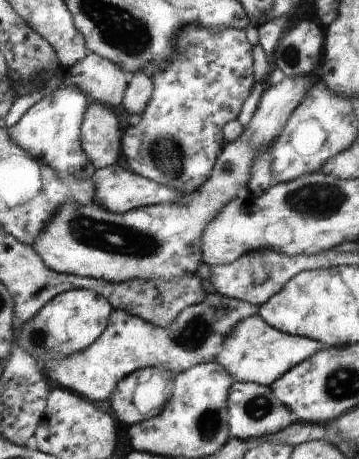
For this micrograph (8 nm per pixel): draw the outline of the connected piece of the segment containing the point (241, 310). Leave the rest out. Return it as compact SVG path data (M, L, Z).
M207 293L200 305L186 307L170 325L160 327L140 319L129 312L112 310L104 333L84 351L74 357L54 357L41 364L57 387L86 396L90 401L106 405L114 395L121 379L144 368L160 368L177 376L198 364L214 362L222 351L221 344L242 319L258 314L256 305Z

